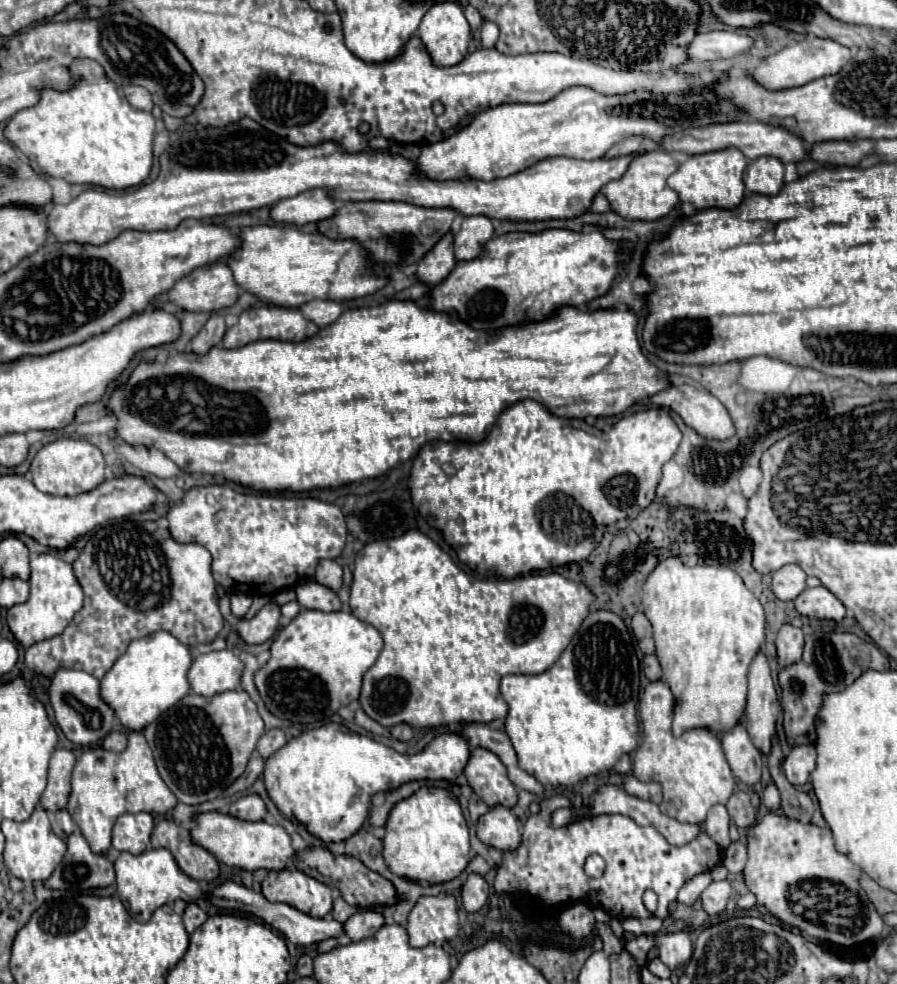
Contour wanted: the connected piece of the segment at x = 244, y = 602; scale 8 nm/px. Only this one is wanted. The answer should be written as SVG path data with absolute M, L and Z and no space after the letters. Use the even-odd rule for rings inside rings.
M234 593L232 595L232 613L236 617L244 617L246 611L250 609L250 605L252 605L252 597L250 595L246 595L246 593Z

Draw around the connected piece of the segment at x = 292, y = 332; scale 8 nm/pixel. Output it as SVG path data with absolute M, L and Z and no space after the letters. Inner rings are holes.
M264 305L264 307L252 307L252 309L246 309L246 311L240 315L240 321L238 321L234 327L230 327L230 329L226 331L224 343L222 343L222 345L224 345L226 349L236 349L236 347L248 345L248 343L258 341L258 339L302 341L302 339L312 337L314 333L318 333L318 327L302 315L300 308Z

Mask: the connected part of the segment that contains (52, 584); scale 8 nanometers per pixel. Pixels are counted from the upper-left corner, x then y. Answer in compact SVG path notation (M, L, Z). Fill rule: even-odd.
M42 553L42 555L34 555L30 559L30 597L28 601L24 601L22 605L14 605L8 609L6 615L6 623L12 631L12 635L16 637L16 641L28 649L38 641L46 641L52 639L54 635L60 635L68 623L72 621L72 617L82 609L82 587L78 585L72 565L62 561L60 557L52 555L52 553Z

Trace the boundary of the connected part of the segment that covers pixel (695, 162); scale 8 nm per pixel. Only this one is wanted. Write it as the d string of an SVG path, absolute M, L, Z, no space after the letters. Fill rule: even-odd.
M730 147L730 149L720 149L712 153L700 153L700 155L690 155L688 161L684 161L676 173L668 177L670 189L678 193L682 201L692 203L698 211L700 209L736 209L744 197L744 183L742 183L742 171L746 167L746 157Z

